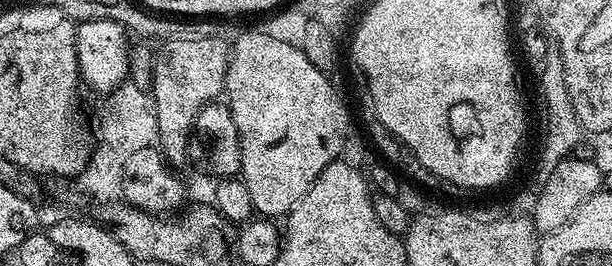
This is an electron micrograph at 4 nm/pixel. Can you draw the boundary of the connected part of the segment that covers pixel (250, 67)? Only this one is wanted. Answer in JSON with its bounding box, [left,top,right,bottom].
[224,28,350,220]

